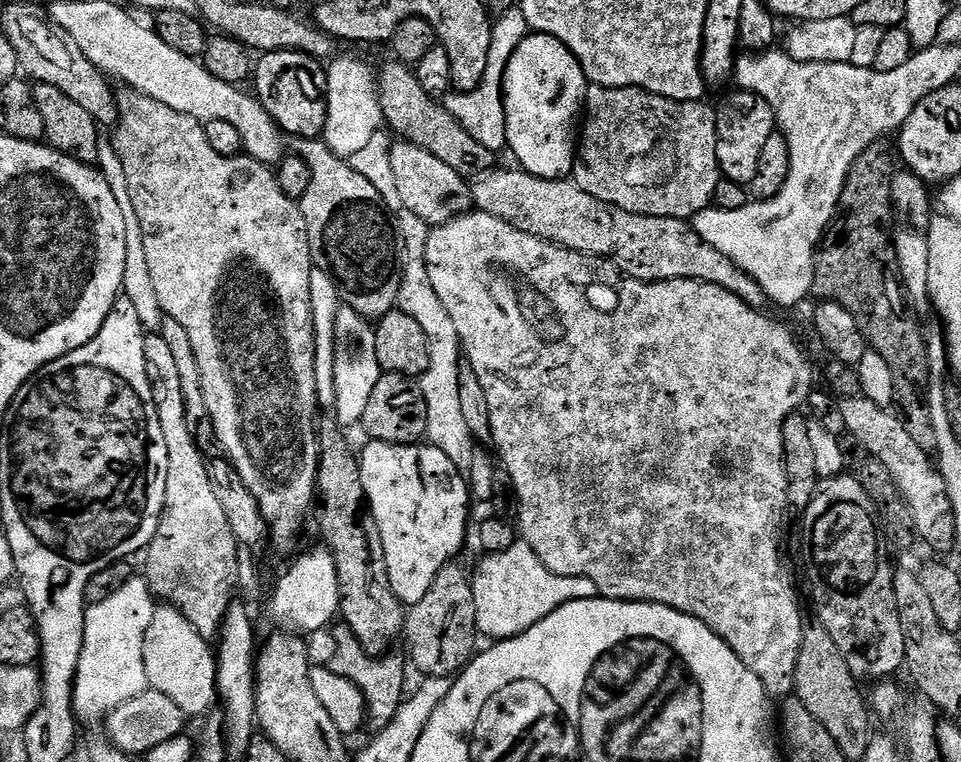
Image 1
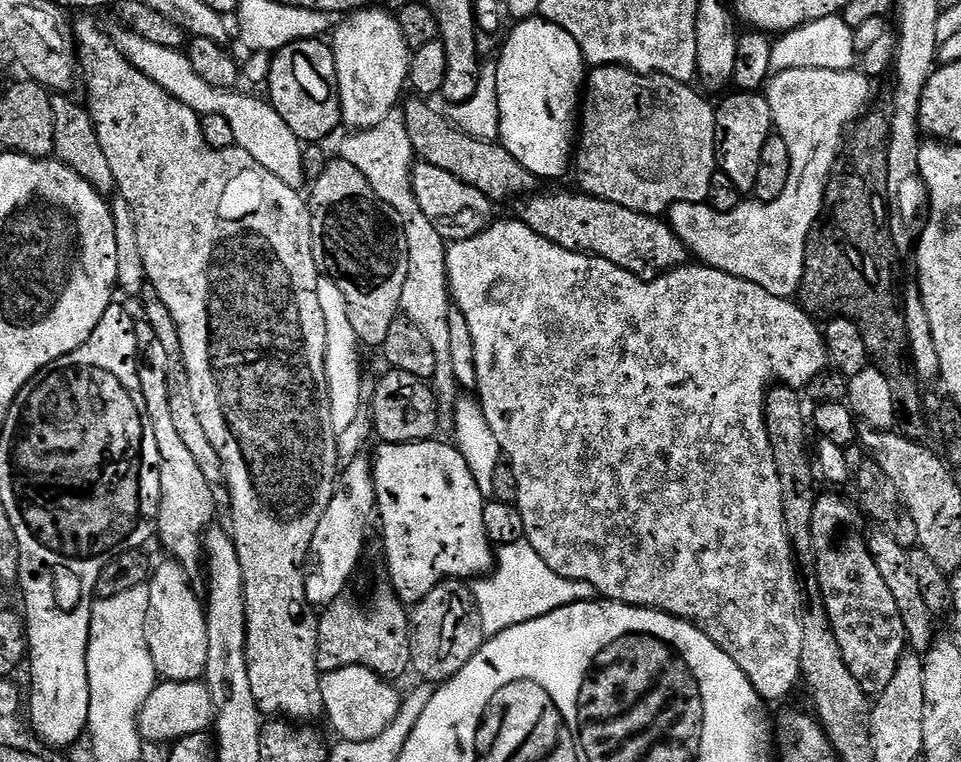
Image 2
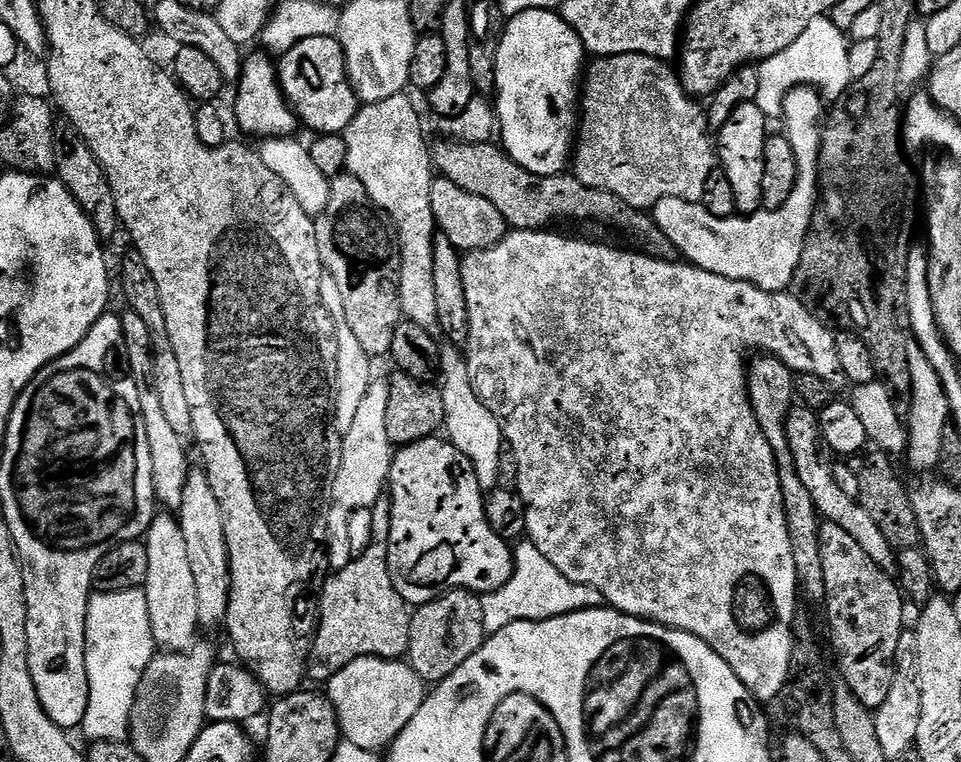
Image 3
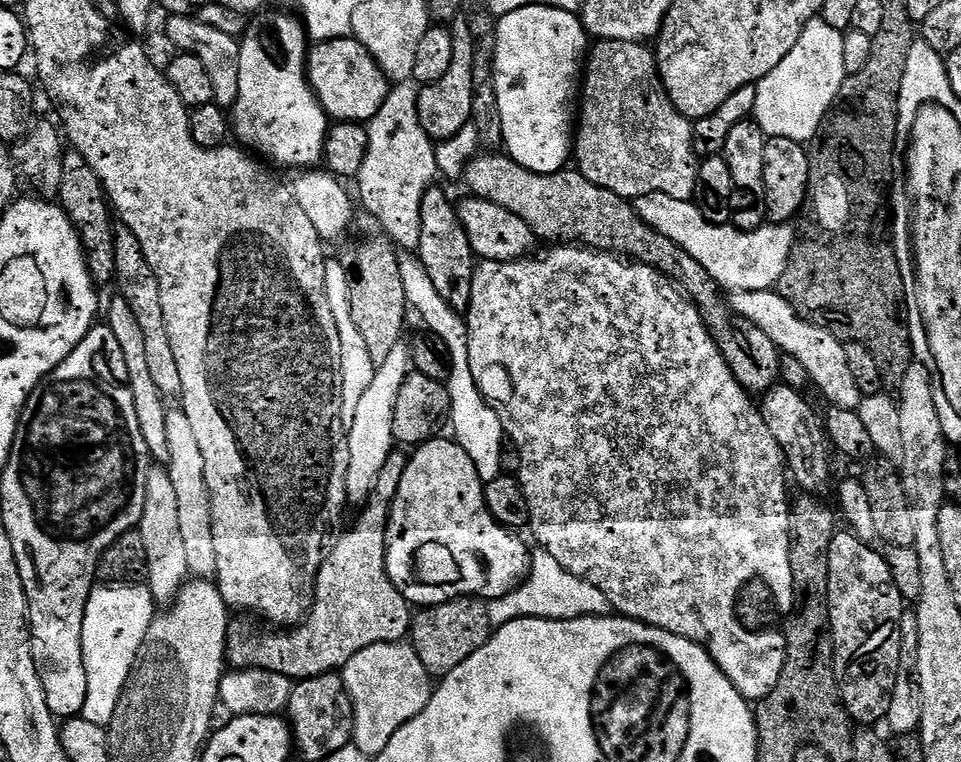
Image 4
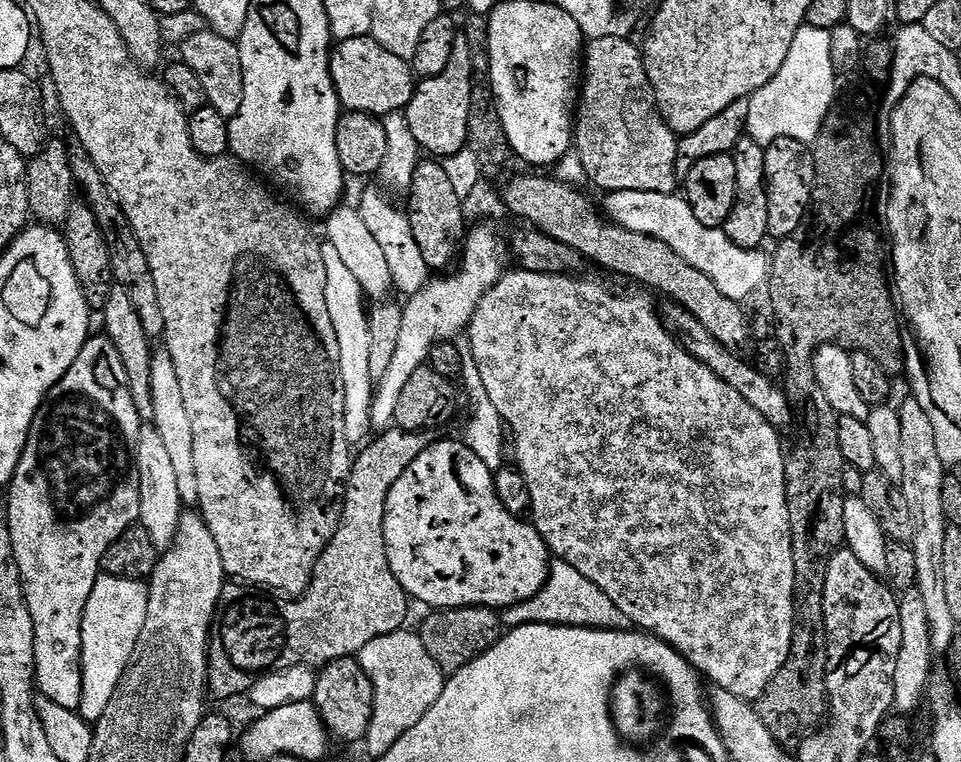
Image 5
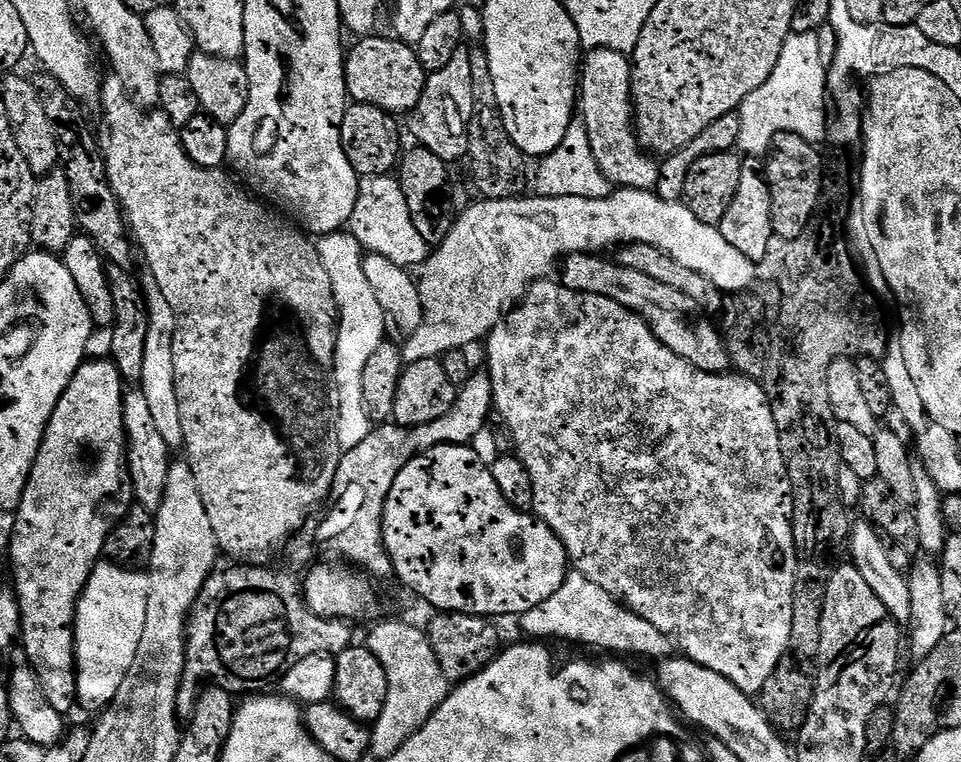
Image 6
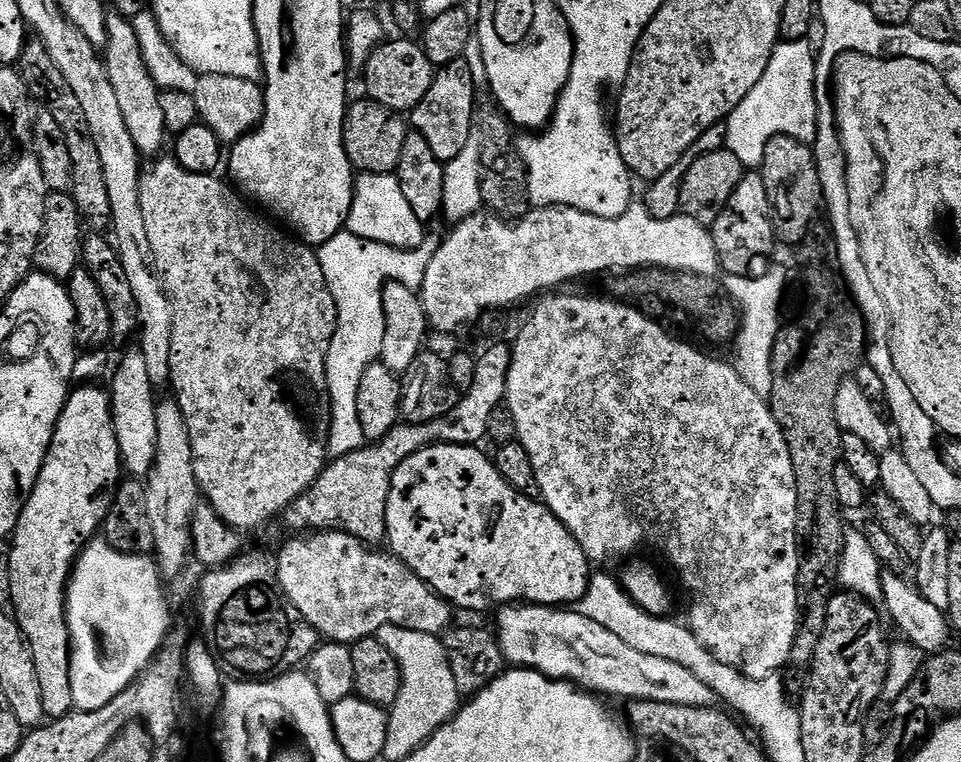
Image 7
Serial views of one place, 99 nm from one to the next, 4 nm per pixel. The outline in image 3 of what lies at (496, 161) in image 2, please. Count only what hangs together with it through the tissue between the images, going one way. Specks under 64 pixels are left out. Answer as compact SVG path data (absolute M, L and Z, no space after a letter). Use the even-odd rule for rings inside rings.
M440 138L437 144L431 145L432 163L435 171L454 186L462 186L470 194L478 194L478 198L486 198L486 202L494 202L498 214L513 229L535 228L547 229L555 220L593 220L596 224L609 224L616 228L624 224L624 232L633 240L635 247L646 256L655 256L662 260L675 261L678 253L676 247L662 234L655 220L647 211L630 206L618 198L618 194L610 194L606 190L598 190L586 186L575 174L559 176L539 176L530 174L518 162L508 157L503 147L495 143L466 144L451 138Z

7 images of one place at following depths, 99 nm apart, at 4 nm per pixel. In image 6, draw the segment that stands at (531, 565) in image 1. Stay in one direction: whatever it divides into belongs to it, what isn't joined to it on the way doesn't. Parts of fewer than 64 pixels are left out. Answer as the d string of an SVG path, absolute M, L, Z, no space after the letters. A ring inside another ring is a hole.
M572 570L558 586L555 594L550 594L542 606L534 606L526 615L519 617L518 624L525 637L548 642L553 636L556 640L573 640L576 644L589 644L592 648L605 648L608 654L628 656L653 656L659 662L674 652L672 637L662 634L655 626L650 626L646 618L634 614L625 604L606 594L602 586L594 586L582 573Z

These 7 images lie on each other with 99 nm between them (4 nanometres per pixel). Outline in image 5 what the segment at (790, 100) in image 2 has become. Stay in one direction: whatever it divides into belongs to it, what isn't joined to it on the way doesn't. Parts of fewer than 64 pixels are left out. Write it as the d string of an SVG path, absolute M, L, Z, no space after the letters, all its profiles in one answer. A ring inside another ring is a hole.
M622 190L609 192L603 197L602 211L608 219L626 230L634 230L638 234L646 234L666 242L690 266L702 270L726 294L726 298L744 302L747 296L765 287L770 276L769 257L763 256L763 251L749 250L734 246L730 238L720 228L707 228L694 218L694 210L690 210L687 200L680 194L654 194L642 190Z

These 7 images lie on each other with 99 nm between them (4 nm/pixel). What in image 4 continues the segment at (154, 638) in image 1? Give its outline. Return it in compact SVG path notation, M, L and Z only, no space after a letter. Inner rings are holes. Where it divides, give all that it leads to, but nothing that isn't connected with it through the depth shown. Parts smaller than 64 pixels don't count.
M149 467L146 474L146 506L142 510L138 531L142 534L142 543L146 545L146 558L148 559L146 586L152 591L152 599L157 605L171 605L176 599L177 592L189 579L190 573L186 566L182 526L178 522L178 497L167 467Z

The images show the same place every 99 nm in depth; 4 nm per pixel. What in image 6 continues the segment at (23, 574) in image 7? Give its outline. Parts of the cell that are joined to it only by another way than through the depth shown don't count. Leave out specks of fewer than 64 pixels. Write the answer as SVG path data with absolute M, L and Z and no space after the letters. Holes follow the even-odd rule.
M111 359L106 360L88 360L80 365L80 368L74 374L70 386L62 394L50 422L46 426L44 441L38 452L38 458L34 462L34 470L30 470L30 478L26 482L26 490L22 496L20 507L14 513L16 525L12 528L12 576L16 597L20 600L20 613L22 622L20 630L22 633L22 652L30 661L32 668L38 674L42 682L42 694L46 694L50 706L62 714L68 714L68 711L76 704L78 689L76 687L76 604L80 596L84 593L86 582L90 574L96 569L96 565L101 557L104 556L104 543L106 538L116 529L116 523L124 517L125 514L134 506L134 497L132 494L132 479L128 476L128 446L124 434L124 394L126 391L125 381L122 379L120 371Z

